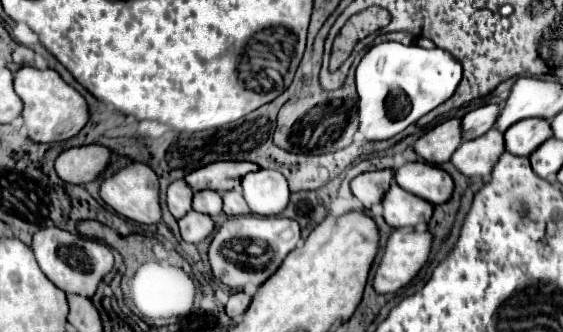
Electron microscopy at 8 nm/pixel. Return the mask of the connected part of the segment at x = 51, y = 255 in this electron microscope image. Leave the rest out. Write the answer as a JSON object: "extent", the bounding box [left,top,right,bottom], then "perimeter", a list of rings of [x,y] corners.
{"extent":[32,228,114,298],"perimeter":[[[42,228],[32,236],[32,252],[36,256],[36,262],[40,270],[64,292],[80,294],[90,298],[96,292],[98,282],[112,270],[114,256],[108,246],[104,246],[98,240],[86,240],[84,236],[70,234],[60,228]]]}

